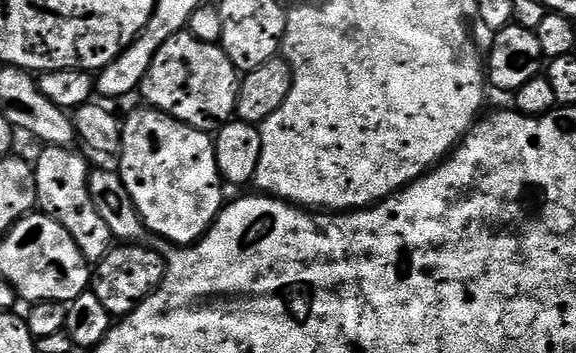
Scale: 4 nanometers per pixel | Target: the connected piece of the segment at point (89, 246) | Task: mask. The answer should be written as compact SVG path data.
M44 146L39 149L40 157L34 160L36 169L36 202L39 211L45 216L53 216L58 223L78 242L78 250L82 250L84 257L88 259L89 265L94 266L108 249L113 247L114 237L110 226L106 226L102 214L94 210L94 202L90 198L90 186L88 178L90 167L79 156L72 152L71 147L58 148L55 146Z

